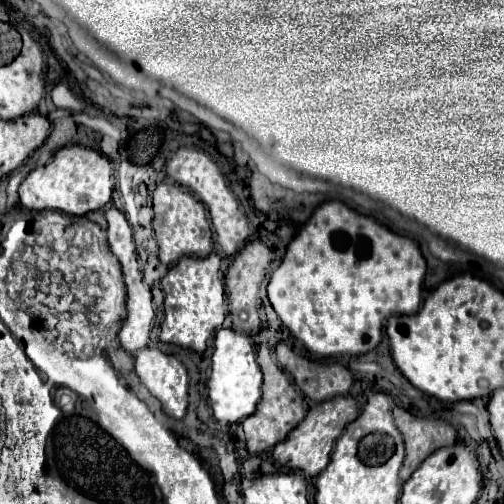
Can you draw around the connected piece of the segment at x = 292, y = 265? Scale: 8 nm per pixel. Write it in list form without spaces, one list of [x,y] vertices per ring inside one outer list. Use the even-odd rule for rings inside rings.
[[[327,201],[287,247],[281,265],[271,273],[267,287],[269,301],[283,325],[314,355],[330,357],[361,355],[373,351],[383,335],[383,321],[389,315],[413,315],[421,307],[421,285],[425,277],[425,259],[413,239],[389,231],[379,221],[359,215],[341,201]]]

